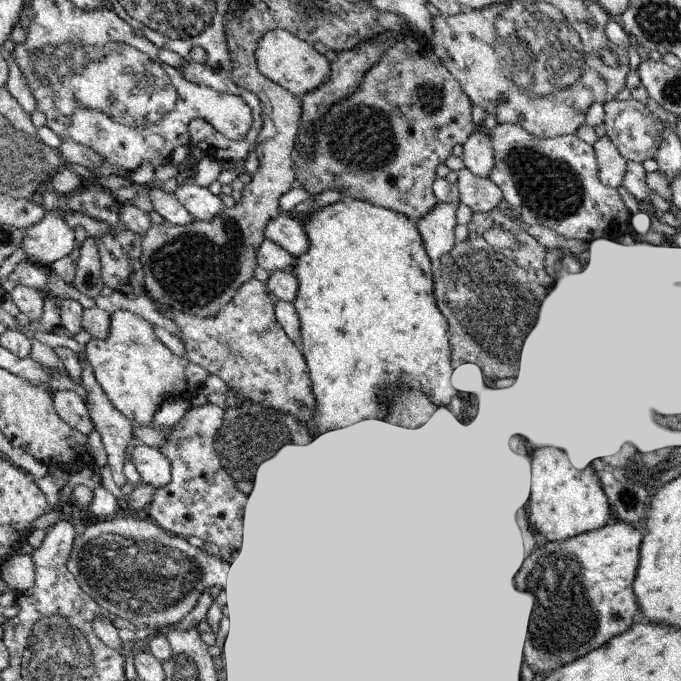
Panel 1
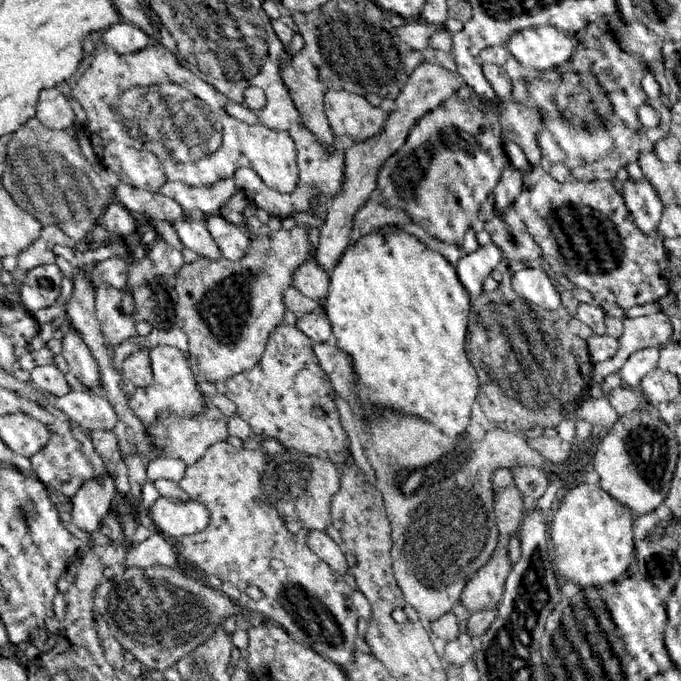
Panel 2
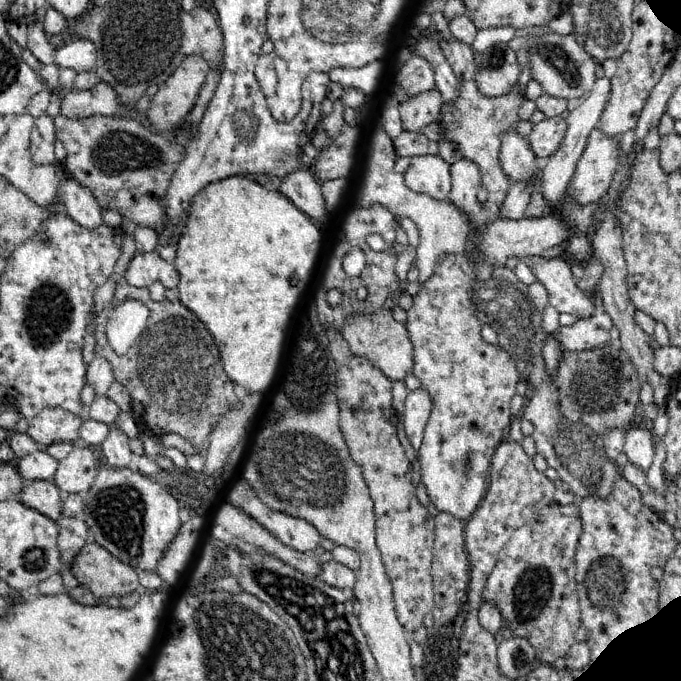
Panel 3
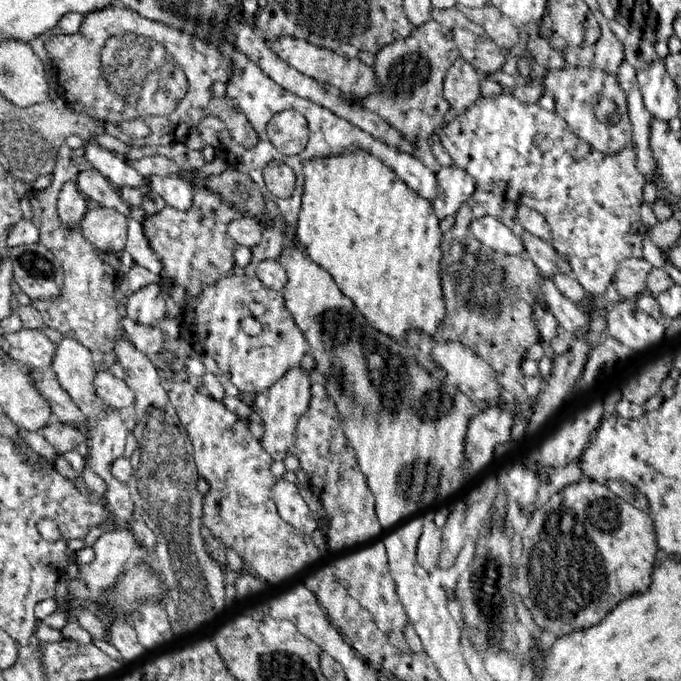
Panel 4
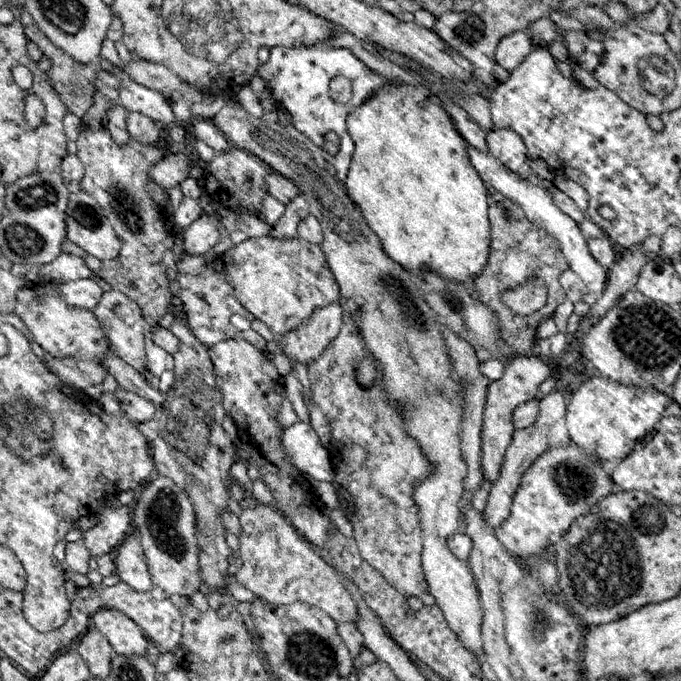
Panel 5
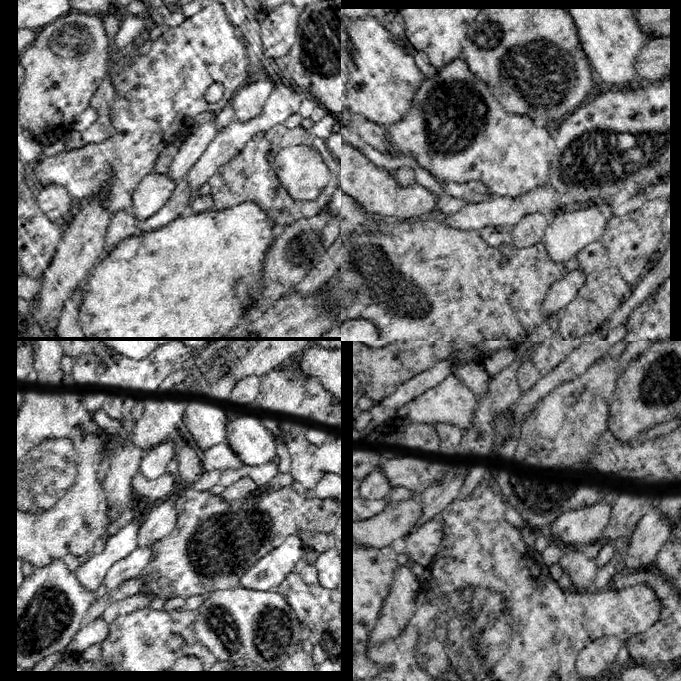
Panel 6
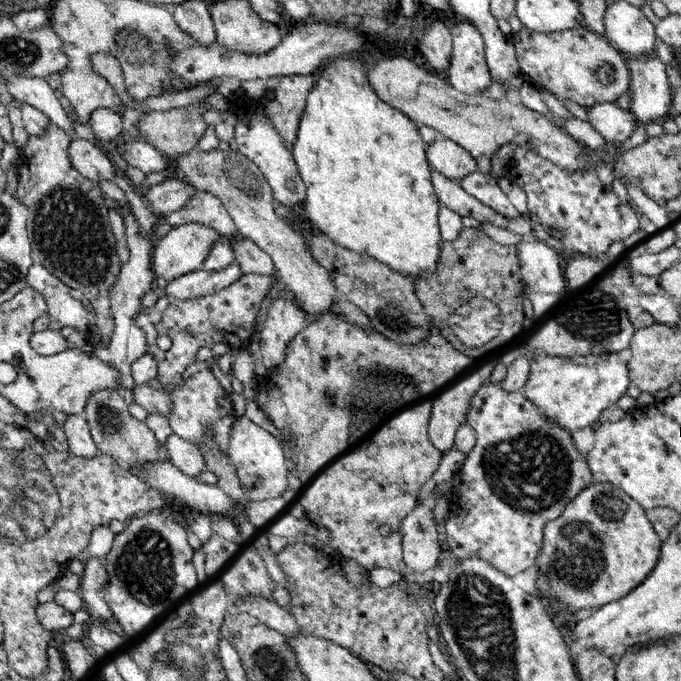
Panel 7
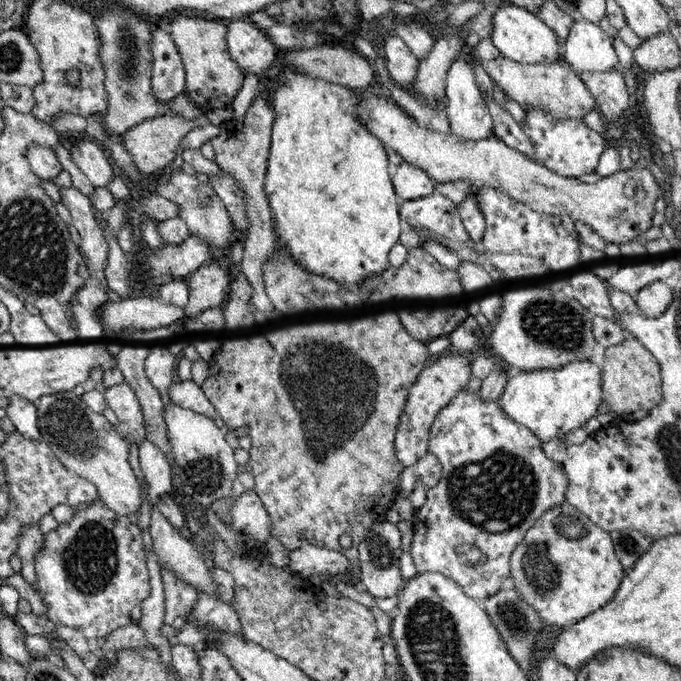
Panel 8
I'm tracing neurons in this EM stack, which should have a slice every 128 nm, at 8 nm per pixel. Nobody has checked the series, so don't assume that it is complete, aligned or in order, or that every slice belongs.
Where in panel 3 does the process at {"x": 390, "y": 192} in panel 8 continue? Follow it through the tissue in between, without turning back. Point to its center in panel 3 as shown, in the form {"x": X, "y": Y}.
{"x": 245, "y": 259}

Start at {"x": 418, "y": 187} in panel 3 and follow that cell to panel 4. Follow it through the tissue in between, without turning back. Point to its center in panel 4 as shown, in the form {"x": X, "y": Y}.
{"x": 147, "y": 307}

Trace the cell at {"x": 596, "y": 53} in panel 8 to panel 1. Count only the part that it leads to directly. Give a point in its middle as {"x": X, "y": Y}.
{"x": 670, "y": 158}

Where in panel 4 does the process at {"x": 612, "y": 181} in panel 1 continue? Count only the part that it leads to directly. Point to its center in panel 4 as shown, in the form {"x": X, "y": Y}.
{"x": 588, "y": 100}

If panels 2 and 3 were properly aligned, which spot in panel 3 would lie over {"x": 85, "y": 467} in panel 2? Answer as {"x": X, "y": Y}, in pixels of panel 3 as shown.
{"x": 572, "y": 227}

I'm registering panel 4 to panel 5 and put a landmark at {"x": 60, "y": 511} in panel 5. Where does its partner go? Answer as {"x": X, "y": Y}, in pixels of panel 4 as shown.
{"x": 37, "y": 572}

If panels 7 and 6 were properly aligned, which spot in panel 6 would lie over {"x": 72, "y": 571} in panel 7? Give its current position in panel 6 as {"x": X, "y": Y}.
{"x": 544, "y": 564}

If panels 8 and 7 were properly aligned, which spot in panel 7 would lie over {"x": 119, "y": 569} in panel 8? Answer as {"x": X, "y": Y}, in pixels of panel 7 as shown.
{"x": 174, "y": 575}

